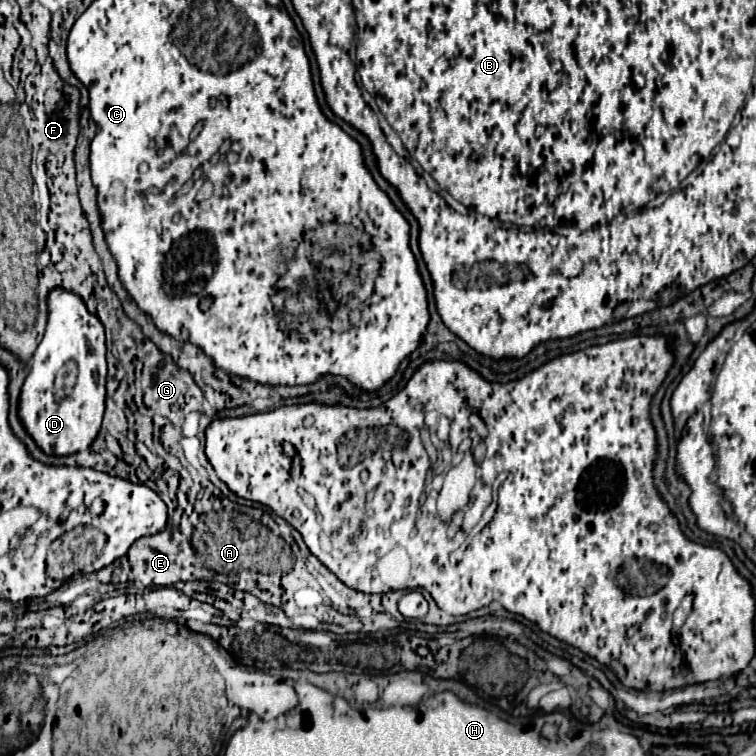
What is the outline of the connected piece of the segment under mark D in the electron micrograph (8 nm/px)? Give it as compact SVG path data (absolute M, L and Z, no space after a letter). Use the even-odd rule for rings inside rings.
M52 289L48 293L46 333L30 359L30 373L28 373L22 393L20 393L20 405L18 405L20 421L24 423L26 431L34 437L34 441L42 447L42 451L48 455L52 455L52 453L54 455L72 455L82 449L88 449L100 431L104 399L106 399L104 385L106 385L106 339L104 339L102 321L98 321L98 317L94 317L86 309L86 303L76 293L70 293L68 289ZM68 359L74 359L78 363L78 379L76 379L72 393L68 397L64 397L62 401L56 401L54 399L54 375Z

